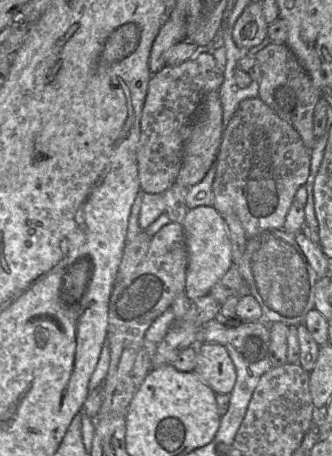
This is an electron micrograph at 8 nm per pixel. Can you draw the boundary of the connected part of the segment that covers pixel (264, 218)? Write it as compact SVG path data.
M260 97L241 101L223 130L216 159L216 173L212 185L213 207L221 215L235 215L248 237L268 229L282 229L286 215L298 189L309 176L311 150L303 143L294 127L281 119Z

